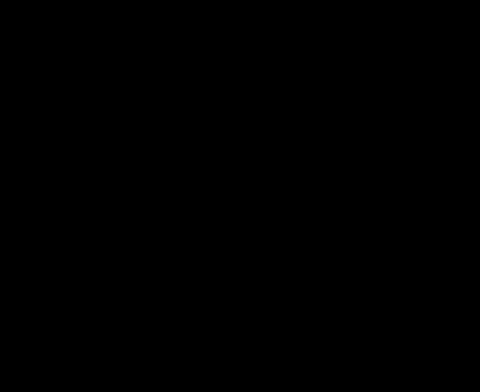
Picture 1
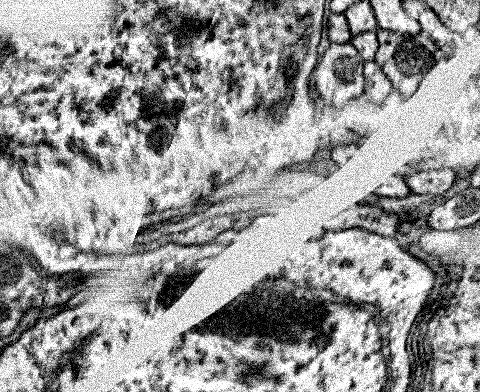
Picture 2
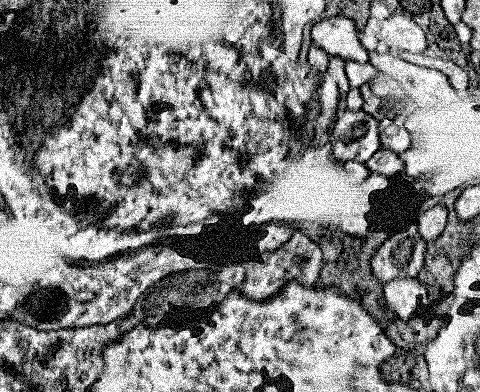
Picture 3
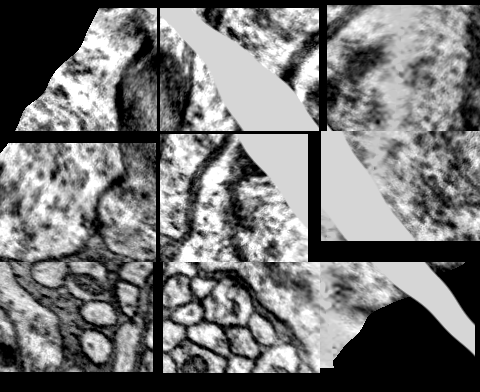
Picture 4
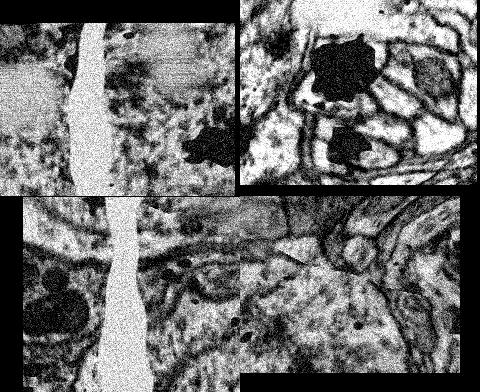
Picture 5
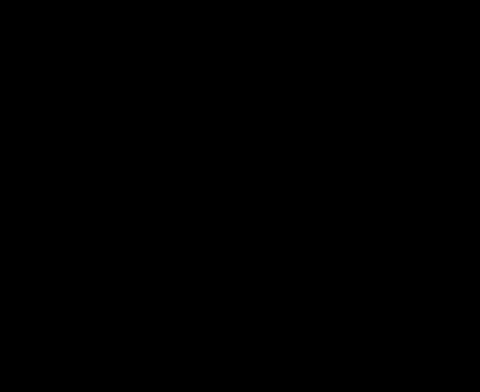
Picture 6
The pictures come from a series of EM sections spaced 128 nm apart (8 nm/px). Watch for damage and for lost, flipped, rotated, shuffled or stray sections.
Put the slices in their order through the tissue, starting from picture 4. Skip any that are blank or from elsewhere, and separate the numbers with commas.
4, 3, 5, 2

